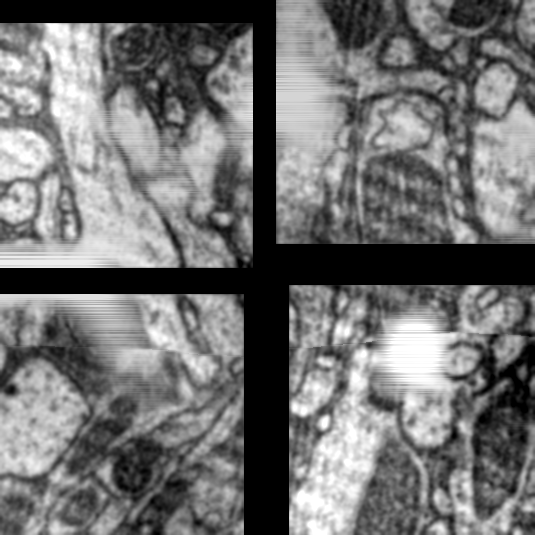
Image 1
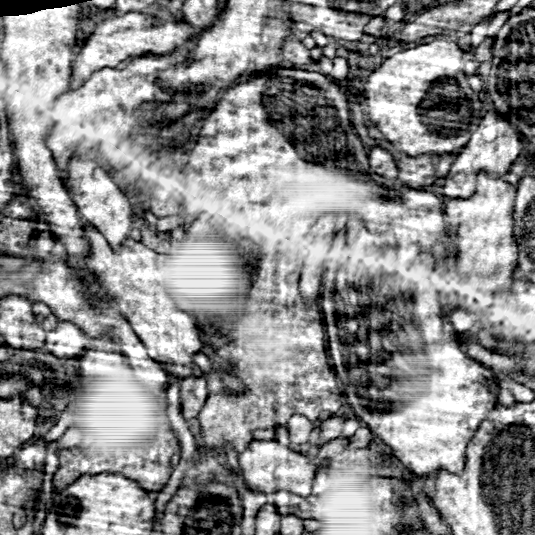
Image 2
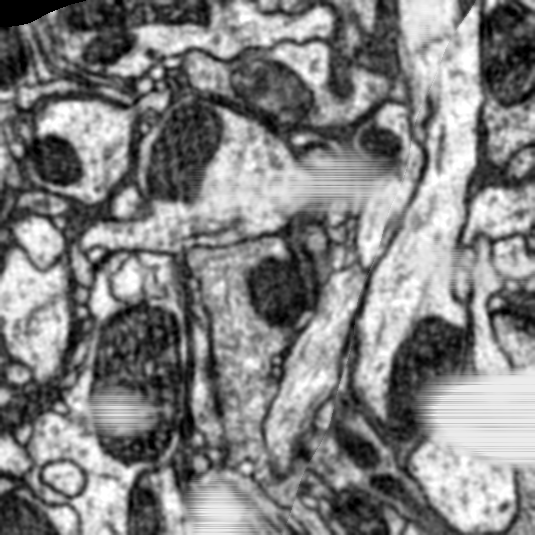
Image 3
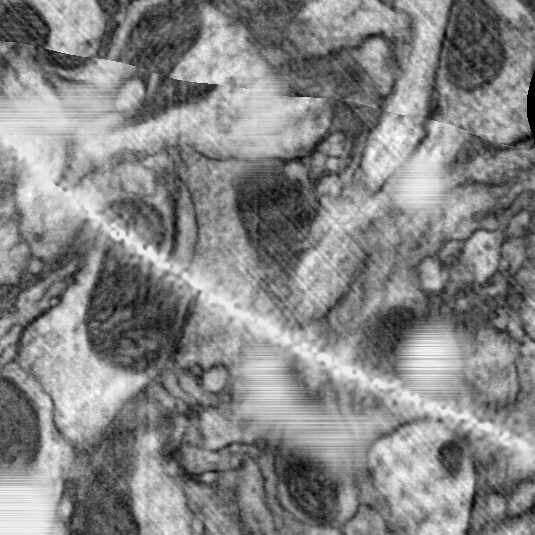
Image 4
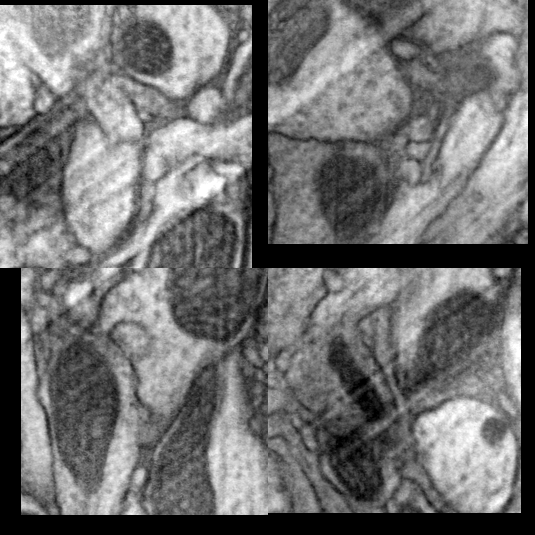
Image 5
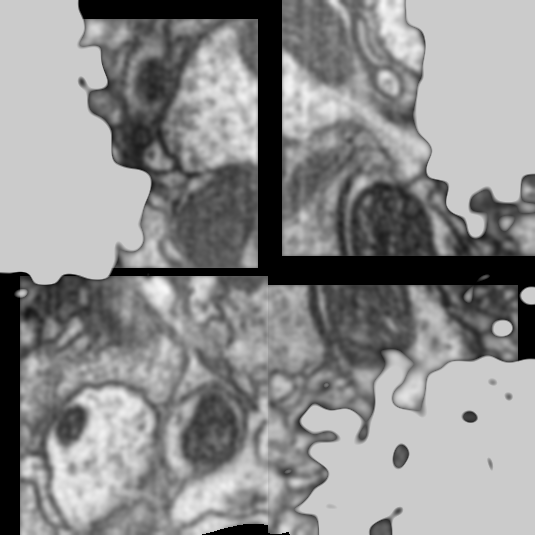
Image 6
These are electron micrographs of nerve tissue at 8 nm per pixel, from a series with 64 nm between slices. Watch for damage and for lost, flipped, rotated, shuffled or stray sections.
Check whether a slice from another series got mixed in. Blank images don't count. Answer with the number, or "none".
none

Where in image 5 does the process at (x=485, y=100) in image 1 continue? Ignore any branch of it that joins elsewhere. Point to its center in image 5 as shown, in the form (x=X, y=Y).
(x=106, y=103)

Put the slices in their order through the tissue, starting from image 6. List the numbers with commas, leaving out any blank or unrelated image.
6, 2, 4, 5, 3, 1

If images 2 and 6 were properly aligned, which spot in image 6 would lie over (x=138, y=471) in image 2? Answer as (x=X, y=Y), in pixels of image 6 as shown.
(x=142, y=384)

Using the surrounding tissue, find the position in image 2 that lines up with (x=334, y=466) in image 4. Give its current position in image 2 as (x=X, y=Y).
(x=184, y=514)

